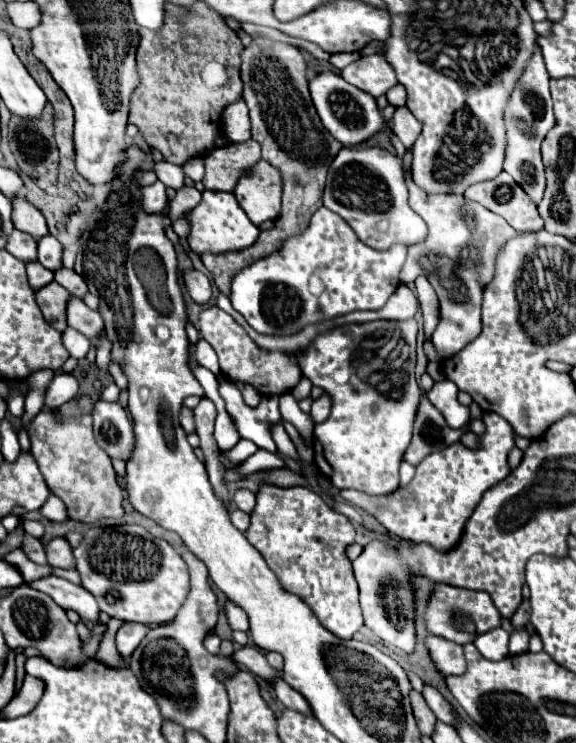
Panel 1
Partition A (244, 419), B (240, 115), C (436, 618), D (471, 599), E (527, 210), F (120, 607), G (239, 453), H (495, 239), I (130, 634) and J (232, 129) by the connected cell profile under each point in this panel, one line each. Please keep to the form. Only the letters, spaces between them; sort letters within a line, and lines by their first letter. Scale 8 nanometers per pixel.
A
B J
C D
E
F
G
H
I

